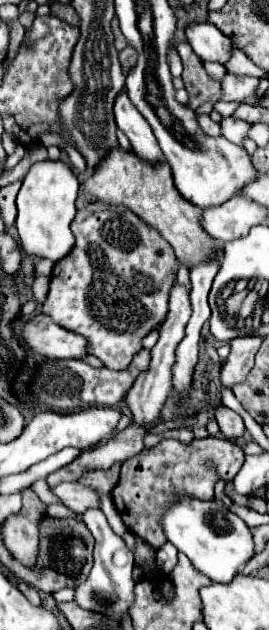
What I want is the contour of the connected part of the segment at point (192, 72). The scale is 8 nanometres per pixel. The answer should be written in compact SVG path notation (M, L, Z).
M177 43L177 53L183 61L183 81L189 93L189 107L197 109L205 101L217 103L221 95L221 85L213 81L203 69L201 59L193 53L189 43Z

